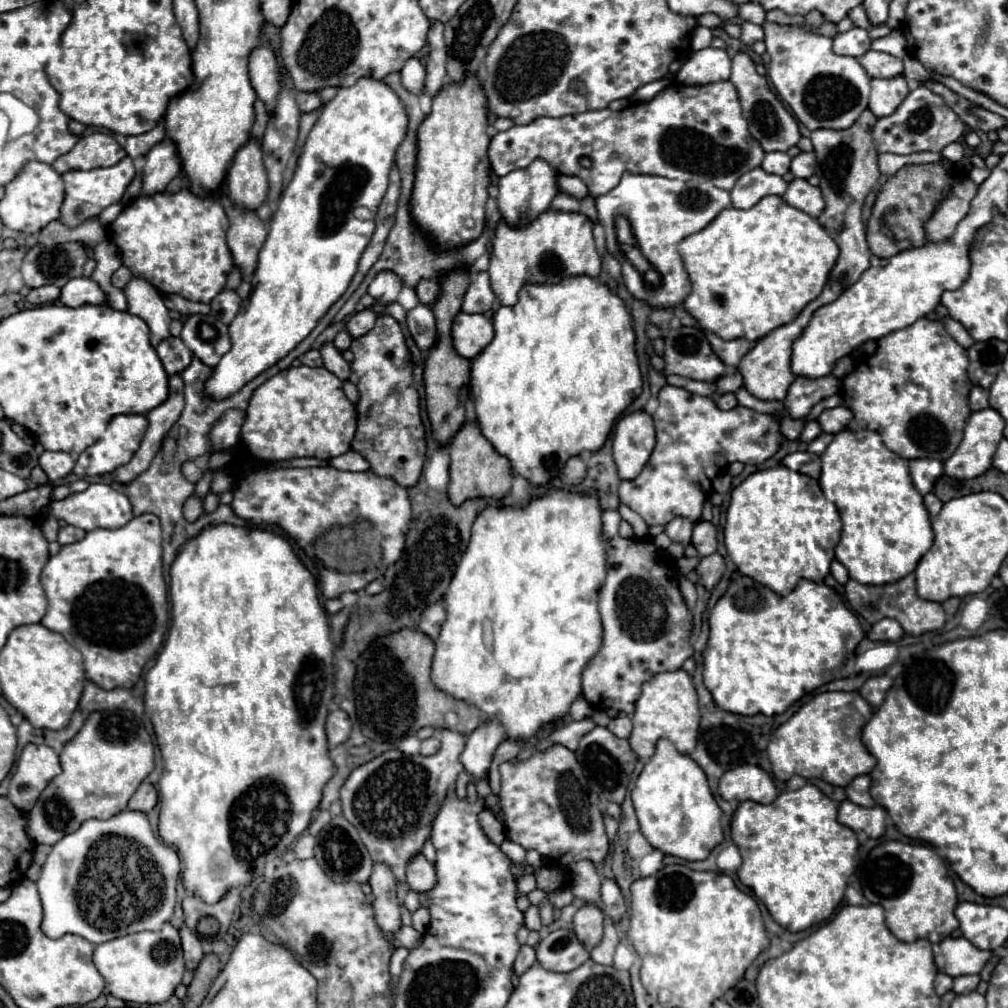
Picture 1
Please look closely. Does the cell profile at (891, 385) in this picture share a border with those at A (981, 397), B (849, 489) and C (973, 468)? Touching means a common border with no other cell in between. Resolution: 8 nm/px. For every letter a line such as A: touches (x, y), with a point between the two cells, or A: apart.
A: touches (968, 399)
B: touches (883, 442)
C: touches (961, 438)

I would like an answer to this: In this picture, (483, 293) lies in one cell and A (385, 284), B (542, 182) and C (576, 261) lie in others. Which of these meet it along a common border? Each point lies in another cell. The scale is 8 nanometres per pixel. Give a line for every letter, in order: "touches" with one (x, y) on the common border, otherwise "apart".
A: apart
B: apart
C: touches (491, 288)

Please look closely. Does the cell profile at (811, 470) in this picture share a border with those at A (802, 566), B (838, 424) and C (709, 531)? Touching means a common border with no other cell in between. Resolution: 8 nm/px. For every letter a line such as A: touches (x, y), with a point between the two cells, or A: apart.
A: touches (798, 472)
B: apart
C: apart

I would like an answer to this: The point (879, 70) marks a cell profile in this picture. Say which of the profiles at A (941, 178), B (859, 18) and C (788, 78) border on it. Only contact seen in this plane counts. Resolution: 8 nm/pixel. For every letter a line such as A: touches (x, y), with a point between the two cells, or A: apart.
A: apart
B: apart
C: touches (863, 69)

